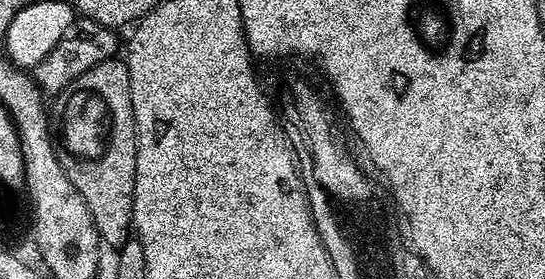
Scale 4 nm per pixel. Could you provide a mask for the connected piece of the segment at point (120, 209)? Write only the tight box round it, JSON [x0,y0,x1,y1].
[61,57,138,249]

